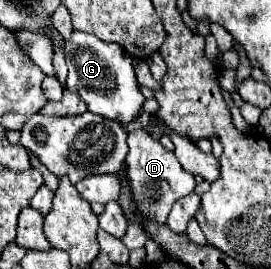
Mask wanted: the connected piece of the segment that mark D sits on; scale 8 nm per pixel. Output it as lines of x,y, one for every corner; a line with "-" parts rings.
139,129
135,133
129,133
127,143
129,143
127,181
129,181
129,187
133,191
135,207
139,209
139,213
141,213
143,219
153,219
153,221
165,223
173,201
177,201
177,199
193,193
193,189
195,189
195,177
191,173
187,173
179,165
177,157
171,151
167,151
157,139
149,137
147,131

